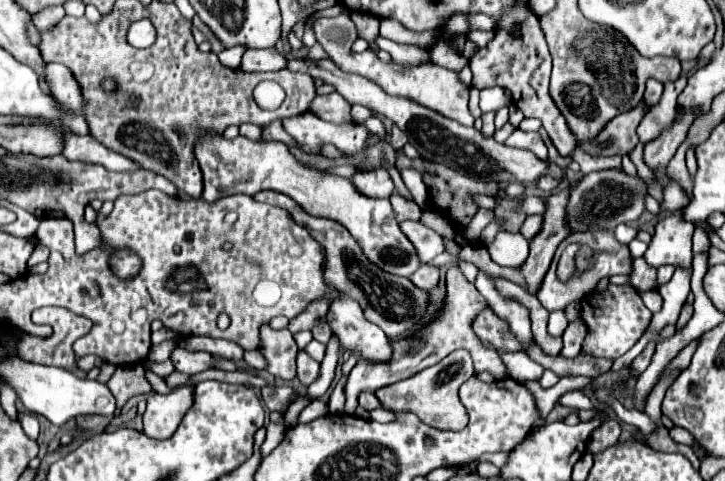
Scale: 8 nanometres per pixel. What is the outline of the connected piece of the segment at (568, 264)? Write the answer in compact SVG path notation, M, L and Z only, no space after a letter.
M572 246L570 252L564 252L564 256L560 258L560 264L558 264L558 276L560 280L568 280L570 274L574 272L574 254L578 252L578 246Z

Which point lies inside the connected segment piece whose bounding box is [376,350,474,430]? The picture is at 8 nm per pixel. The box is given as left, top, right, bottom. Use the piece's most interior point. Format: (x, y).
(432, 394)

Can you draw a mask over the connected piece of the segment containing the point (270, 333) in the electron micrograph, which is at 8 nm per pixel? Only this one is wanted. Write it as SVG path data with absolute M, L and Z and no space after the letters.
M268 324L262 326L260 352L268 360L268 372L276 378L290 380L296 376L298 346L288 330L272 330Z

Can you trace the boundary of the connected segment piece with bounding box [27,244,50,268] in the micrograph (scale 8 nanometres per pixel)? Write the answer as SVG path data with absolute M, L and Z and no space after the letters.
M38 244L31 255L31 257L28 260L27 267L30 268L40 262L44 262L48 260L49 257L49 249L42 245Z

